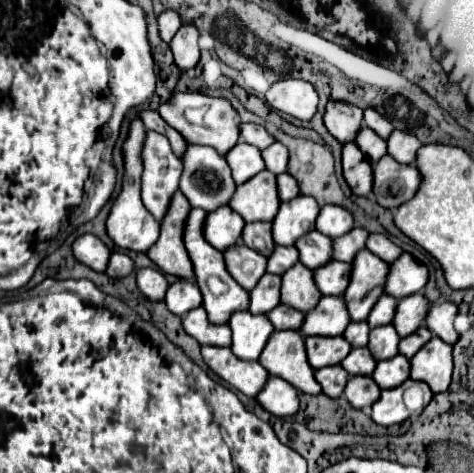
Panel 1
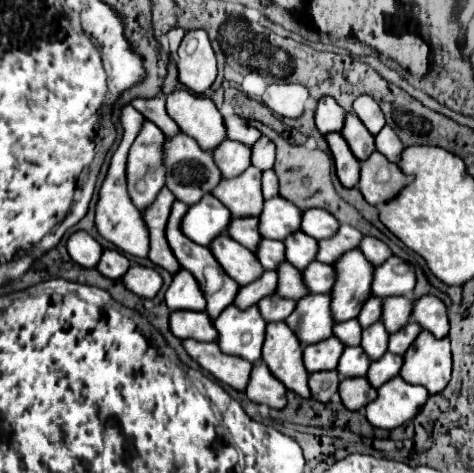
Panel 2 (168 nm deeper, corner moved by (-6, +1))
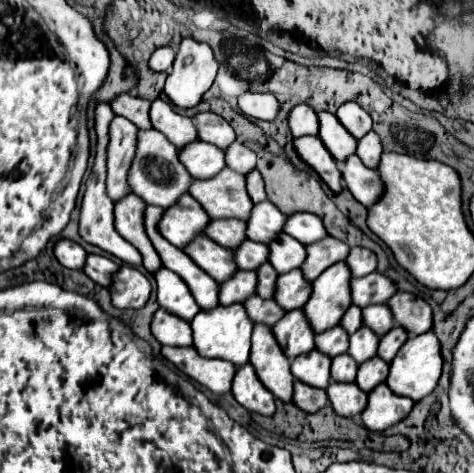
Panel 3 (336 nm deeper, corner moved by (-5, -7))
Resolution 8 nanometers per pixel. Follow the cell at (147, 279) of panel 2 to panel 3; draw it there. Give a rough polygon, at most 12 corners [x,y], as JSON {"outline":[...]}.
{"outline":[[121,266],[109,286],[117,308],[143,308],[151,282]]}

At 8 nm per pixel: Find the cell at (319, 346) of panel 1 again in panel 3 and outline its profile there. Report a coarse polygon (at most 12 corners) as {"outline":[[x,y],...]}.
{"outline":[[311,350],[291,362],[297,380],[327,388],[331,358]]}

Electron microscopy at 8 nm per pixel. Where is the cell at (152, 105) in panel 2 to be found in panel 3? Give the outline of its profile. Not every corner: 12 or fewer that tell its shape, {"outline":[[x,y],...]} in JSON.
{"outline":[[123,94],[111,102],[141,130],[153,128],[149,100]]}

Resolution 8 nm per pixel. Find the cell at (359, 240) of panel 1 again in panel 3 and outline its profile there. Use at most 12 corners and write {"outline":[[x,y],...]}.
{"outline":[[327,236],[307,246],[301,270],[315,280],[331,264],[345,260],[349,250]]}

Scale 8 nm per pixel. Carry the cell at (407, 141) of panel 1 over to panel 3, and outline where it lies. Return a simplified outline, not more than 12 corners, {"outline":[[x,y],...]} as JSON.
{"outline":[[375,132],[359,140],[357,156],[377,168],[383,144]]}

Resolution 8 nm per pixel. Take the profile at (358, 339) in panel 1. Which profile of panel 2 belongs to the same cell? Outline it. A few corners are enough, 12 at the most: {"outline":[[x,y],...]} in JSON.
{"outline":[[356,320],[332,328],[344,346],[360,346],[362,328]]}

